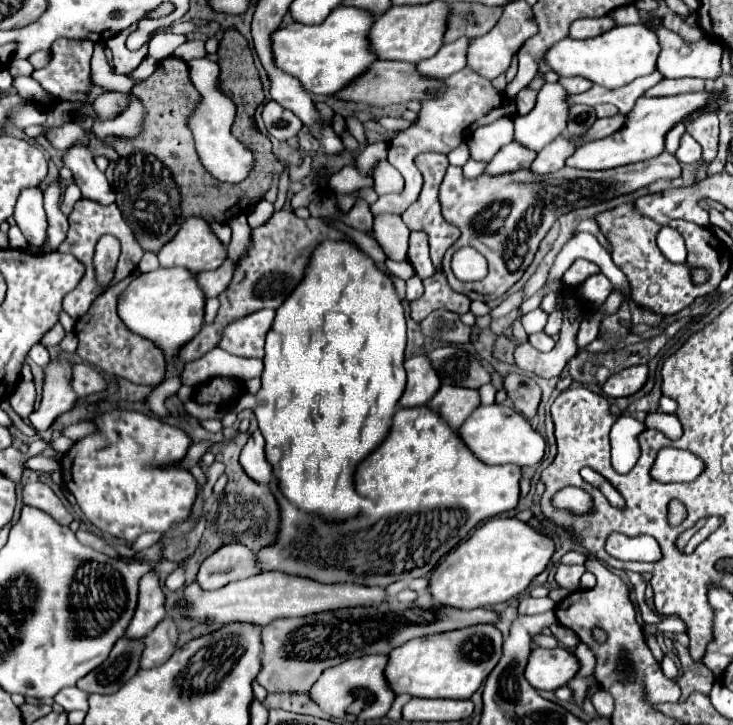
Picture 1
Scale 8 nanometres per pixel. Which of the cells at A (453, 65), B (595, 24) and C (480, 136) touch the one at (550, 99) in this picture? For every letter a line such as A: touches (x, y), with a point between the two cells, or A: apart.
A: apart
B: apart
C: touches (513, 128)

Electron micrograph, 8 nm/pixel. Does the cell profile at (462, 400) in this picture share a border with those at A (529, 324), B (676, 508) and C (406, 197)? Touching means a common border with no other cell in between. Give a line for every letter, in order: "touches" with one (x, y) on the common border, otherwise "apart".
A: apart
B: apart
C: apart

